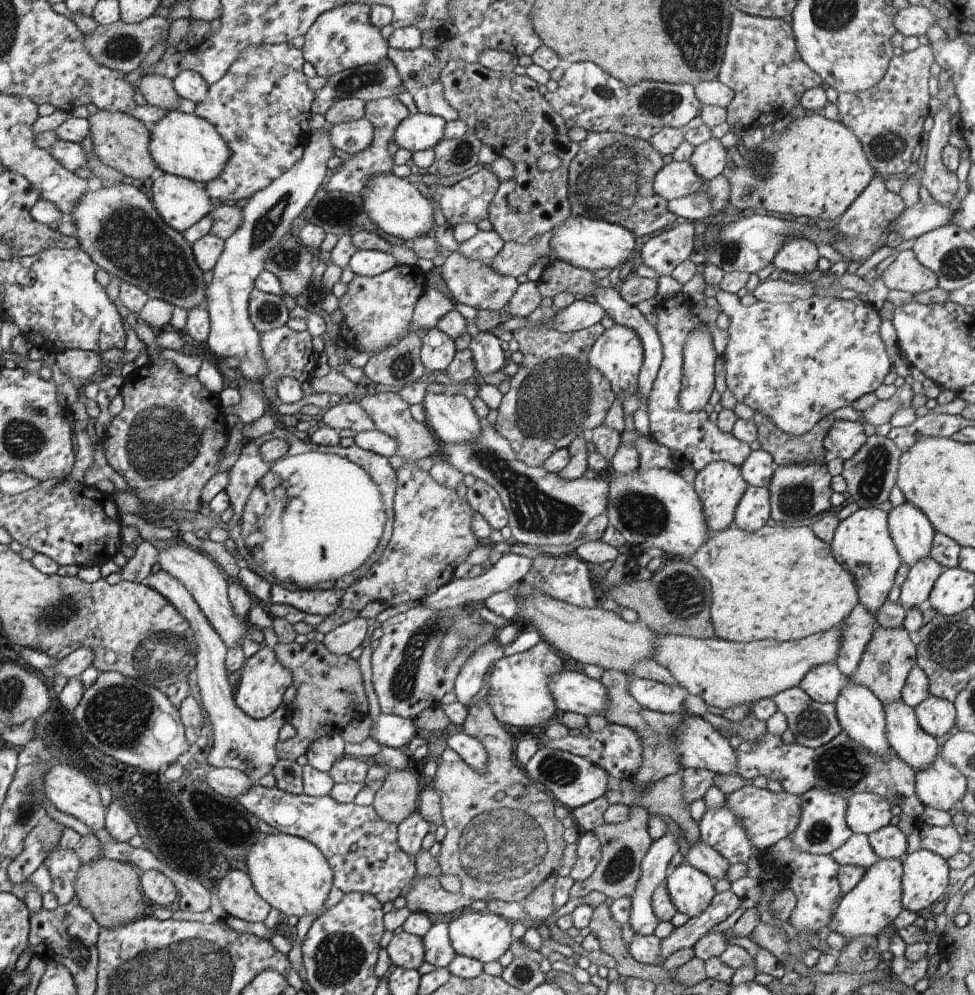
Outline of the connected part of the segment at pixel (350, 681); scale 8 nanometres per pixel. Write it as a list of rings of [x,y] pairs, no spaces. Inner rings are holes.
[[[295,641],[290,644],[278,643],[274,650],[279,662],[295,675],[292,684],[298,692],[287,712],[296,736],[286,742],[279,742],[279,759],[296,761],[301,755],[307,754],[318,738],[340,734],[352,720],[358,719],[358,714],[365,716],[370,700],[366,700],[360,666],[350,656],[331,654],[323,643],[314,641],[307,641],[304,645]],[[356,700],[360,700],[360,704]]]

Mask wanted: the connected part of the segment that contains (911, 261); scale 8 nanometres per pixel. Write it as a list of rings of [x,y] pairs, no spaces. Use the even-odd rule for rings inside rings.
[[[913,249],[900,251],[899,256],[882,273],[884,285],[889,290],[920,294],[937,287],[938,278],[932,270],[918,262]]]

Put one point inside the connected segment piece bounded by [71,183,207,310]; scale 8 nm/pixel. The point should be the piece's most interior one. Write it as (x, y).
(117, 225)

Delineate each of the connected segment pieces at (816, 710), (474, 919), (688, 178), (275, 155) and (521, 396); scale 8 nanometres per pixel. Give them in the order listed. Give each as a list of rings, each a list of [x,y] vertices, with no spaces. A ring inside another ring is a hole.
[[[799,687],[777,693],[773,700],[777,710],[788,718],[788,728],[800,746],[815,750],[842,731],[833,704],[815,702]]]
[[[462,912],[449,924],[452,947],[458,955],[476,959],[483,964],[498,961],[510,949],[514,941],[513,925],[492,912]]]
[[[673,161],[664,165],[653,184],[656,195],[668,201],[702,192],[706,186],[689,161]]]
[[[292,44],[252,46],[251,49],[244,50],[239,60],[219,82],[210,86],[206,100],[197,104],[195,115],[218,128],[227,146],[231,148],[231,158],[220,178],[204,185],[212,203],[251,198],[252,194],[271,186],[276,178],[291,170],[296,162],[303,160],[304,146],[308,144],[308,138],[312,134],[309,126],[313,115],[310,104],[315,101],[314,92],[310,92],[310,88],[306,86],[306,76],[302,72],[305,60],[302,54]]]
[[[554,304],[536,308],[526,318],[528,324],[522,324],[520,330],[514,330],[514,339],[520,344],[519,351],[524,355],[524,360],[519,364],[518,372],[510,378],[510,391],[503,395],[497,409],[498,420],[493,427],[510,442],[509,446],[516,458],[532,467],[542,467],[554,450],[567,448],[574,438],[584,436],[586,430],[602,426],[615,400],[610,382],[596,370],[596,366],[592,368],[588,362],[590,350],[604,333],[605,327],[598,323],[583,330],[560,332],[550,326],[550,320],[556,316],[556,312],[558,308],[554,308]]]

